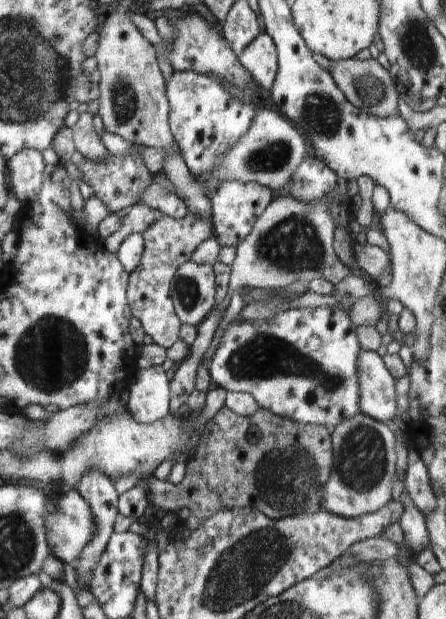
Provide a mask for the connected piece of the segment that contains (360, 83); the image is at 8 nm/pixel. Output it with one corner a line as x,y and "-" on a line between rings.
353,57
346,60
332,60
330,65
330,70
327,71
349,103
377,117
399,116
396,81
376,59
360,60

